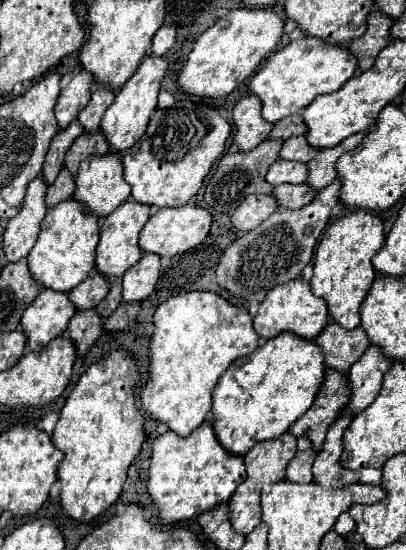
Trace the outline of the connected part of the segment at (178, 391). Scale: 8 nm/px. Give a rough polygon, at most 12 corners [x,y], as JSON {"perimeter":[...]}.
{"perimeter":[[180,292],[154,312],[144,410],[188,436],[260,336],[244,306]]}

